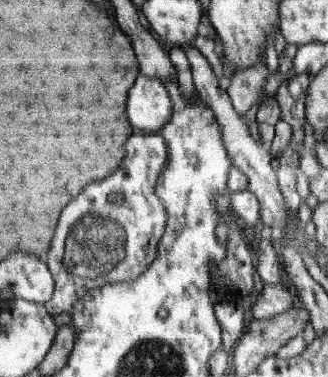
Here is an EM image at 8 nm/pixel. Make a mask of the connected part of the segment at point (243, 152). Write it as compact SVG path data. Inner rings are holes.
M193 45L187 49L187 56L191 63L193 80L199 92L199 97L214 110L217 122L221 125L228 157L230 157L232 165L238 166L238 169L248 177L248 181L250 181L248 191L254 193L260 199L261 222L271 228L274 233L274 240L278 242L287 235L288 213L286 213L286 196L282 195L279 177L274 171L274 167L270 165L273 157L250 135L250 127L246 125L241 114L236 111L228 88L223 86L222 81L216 77L210 61Z

